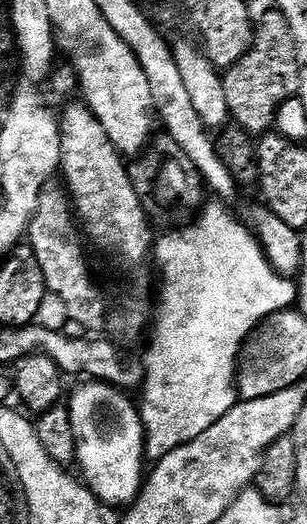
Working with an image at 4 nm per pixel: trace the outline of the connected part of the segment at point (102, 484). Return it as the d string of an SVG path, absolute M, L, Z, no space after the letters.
M84 382L81 388L73 392L71 389L66 400L70 422L74 425L76 464L84 471L83 483L91 488L96 499L104 506L130 506L140 495L146 479L144 423L139 407L134 400L132 404L128 396L131 395L115 384Z

